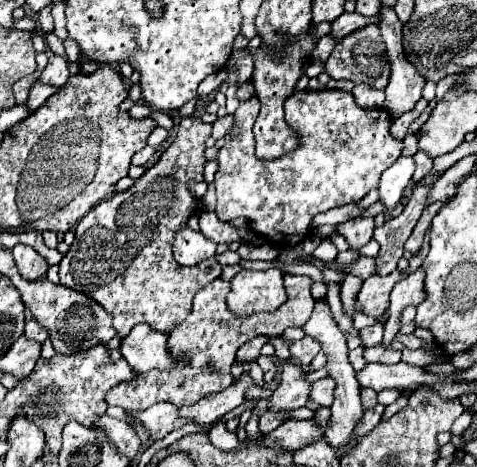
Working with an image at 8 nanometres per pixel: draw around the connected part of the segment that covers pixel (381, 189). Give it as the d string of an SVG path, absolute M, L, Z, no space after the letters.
M398 157L394 165L390 165L378 183L378 193L380 193L380 203L384 205L384 215L388 217L390 211L400 203L402 193L406 185L412 181L414 173L414 159L412 157Z

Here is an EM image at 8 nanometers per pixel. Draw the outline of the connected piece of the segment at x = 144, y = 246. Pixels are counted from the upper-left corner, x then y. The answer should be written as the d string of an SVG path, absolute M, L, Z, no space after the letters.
M198 117L182 119L174 143L160 155L160 159L150 169L146 169L146 173L140 179L136 179L130 189L114 193L110 199L102 199L76 225L76 239L60 261L60 283L74 291L86 293L88 297L98 301L112 315L114 329L120 337L126 337L130 329L138 323L146 323L162 333L172 331L178 323L182 323L184 317L188 317L194 295L222 273L222 265L215 258L206 259L194 267L182 267L180 263L176 263L172 255L174 235L182 227L186 227L192 215L204 211L204 201L196 199L190 193L188 183L202 181L206 161L204 143L210 137L210 133L212 123L204 123Z

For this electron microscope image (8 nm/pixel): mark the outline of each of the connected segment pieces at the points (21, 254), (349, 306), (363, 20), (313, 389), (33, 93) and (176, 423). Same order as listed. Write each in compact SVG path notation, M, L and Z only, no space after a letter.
M16 245L12 249L12 255L18 265L20 275L28 281L36 281L38 277L42 277L48 271L48 263L28 245Z
M347 274L340 287L340 297L344 311L352 317L355 309L355 298L362 286L362 280L351 274Z
M342 13L336 21L332 21L332 29L330 29L330 37L334 41L342 39L344 35L364 27L364 25L370 25L370 23L378 23L378 17L362 17L358 13Z
M324 377L318 379L314 383L310 383L310 401L322 405L322 407L330 407L332 403L332 391L334 391L334 381Z
M37 81L30 89L26 102L29 111L35 111L50 95L58 93L60 89L63 89L63 86L56 89L51 85L46 85Z
M156 403L154 407L148 407L146 411L140 411L140 413L134 411L132 415L144 425L150 439L162 439L170 431L190 423L190 419L182 419L178 415L178 407L170 407L170 403Z

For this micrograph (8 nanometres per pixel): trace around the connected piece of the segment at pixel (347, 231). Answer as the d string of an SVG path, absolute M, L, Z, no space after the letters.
M366 217L366 219L350 219L346 223L336 225L338 233L350 243L350 249L358 251L360 247L364 247L370 239L372 239L372 231L374 231L374 217Z

